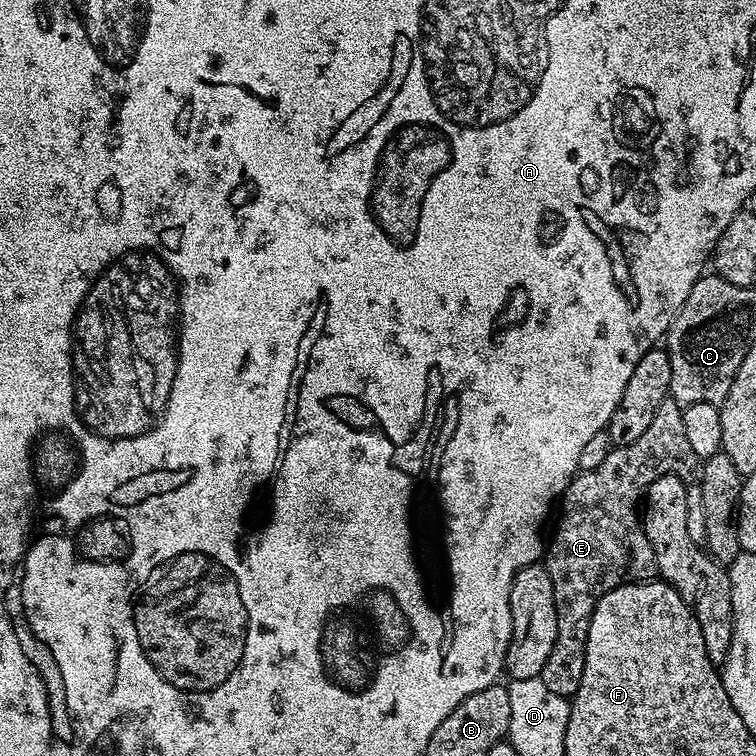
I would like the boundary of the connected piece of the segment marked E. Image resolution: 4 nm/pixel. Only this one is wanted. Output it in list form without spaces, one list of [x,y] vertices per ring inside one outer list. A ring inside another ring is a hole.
[[[664,400],[648,429],[635,442],[613,447],[602,466],[573,476],[558,501],[560,517],[542,552],[542,563],[554,590],[558,638],[554,638],[554,650],[550,650],[550,658],[546,658],[539,675],[554,694],[571,698],[582,682],[588,620],[597,602],[622,584],[648,582],[657,575],[638,509],[655,480],[663,476],[688,478],[697,467],[698,458],[690,450],[682,426],[683,413],[678,402]]]

